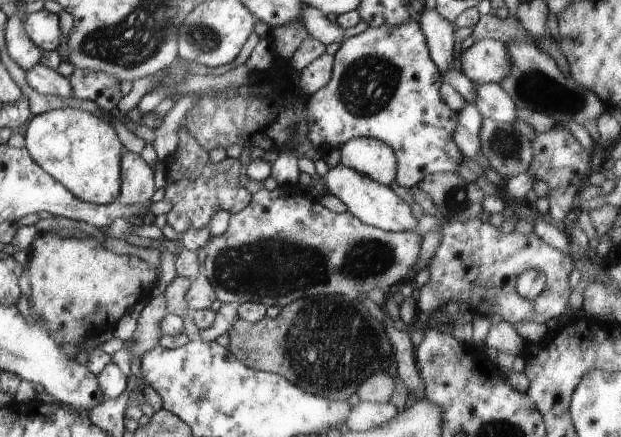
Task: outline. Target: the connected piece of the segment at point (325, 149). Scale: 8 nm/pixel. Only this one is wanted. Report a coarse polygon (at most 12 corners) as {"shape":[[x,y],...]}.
{"shape":[[414,16],[341,41],[307,97],[326,155],[365,137],[395,183],[465,161]]}

